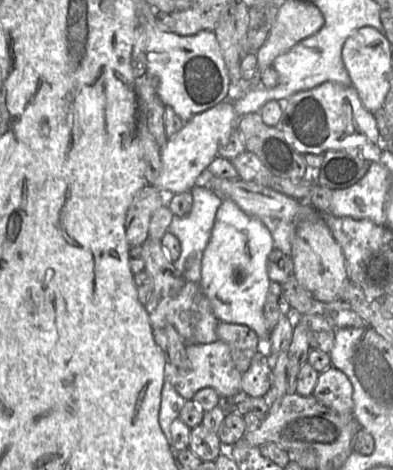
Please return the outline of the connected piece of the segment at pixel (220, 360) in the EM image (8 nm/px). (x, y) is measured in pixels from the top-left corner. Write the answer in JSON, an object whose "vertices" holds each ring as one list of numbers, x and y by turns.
{"vertices":[[221,339,211,343,194,343,185,347,185,360,174,367,167,363,167,377,176,391,186,400,202,388,214,388,220,396,230,394,242,386,242,374,237,370,229,345]]}

